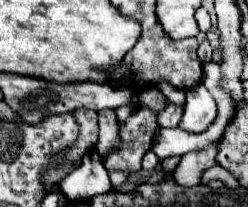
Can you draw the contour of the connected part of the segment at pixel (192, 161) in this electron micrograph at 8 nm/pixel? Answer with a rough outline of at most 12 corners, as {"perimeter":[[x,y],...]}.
{"perimeter":[[219,145],[189,151],[173,173],[179,185],[199,185],[217,165]]}

